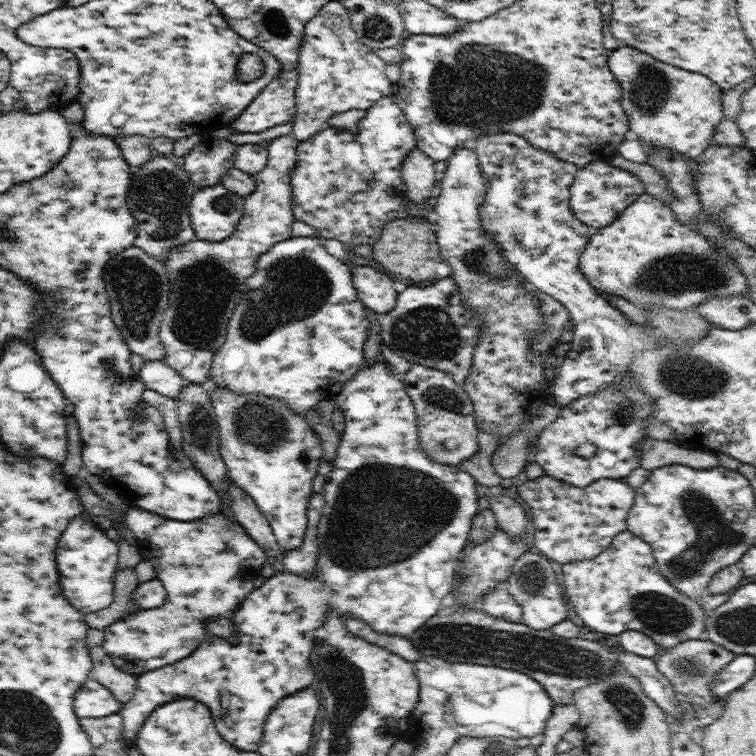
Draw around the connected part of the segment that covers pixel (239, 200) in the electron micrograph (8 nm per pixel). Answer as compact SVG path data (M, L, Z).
M222 183L198 189L190 200L190 218L200 240L217 243L236 230L245 198L229 191Z

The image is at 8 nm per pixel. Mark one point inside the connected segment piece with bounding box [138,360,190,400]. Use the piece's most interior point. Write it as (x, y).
(158, 375)

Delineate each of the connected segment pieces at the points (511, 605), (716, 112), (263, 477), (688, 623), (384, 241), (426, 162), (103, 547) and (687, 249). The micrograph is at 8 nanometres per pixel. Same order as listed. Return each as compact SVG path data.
M504 585L488 591L482 597L480 608L496 618L508 619L516 623L522 622L522 608Z
M622 46L609 54L608 67L622 88L622 108L630 122L631 135L638 136L651 148L668 148L688 160L697 158L712 143L712 134L723 118L723 96L721 88L704 74L690 72L676 66L655 60L652 56L632 46Z
M222 385L210 391L211 403L219 430L219 450L228 470L228 478L238 484L256 502L271 526L275 540L283 549L298 548L307 530L308 504L313 492L313 480L319 474L323 460L320 438L310 428L304 415L297 414L288 404L262 393L236 393Z
M628 529L618 534L608 548L590 560L562 566L566 599L583 620L584 629L619 635L638 631L649 636L661 650L688 639L705 638L706 616L699 600L680 594L656 566L652 547Z
M406 216L406 218L396 218L384 225L380 238L373 244L371 257L390 274L397 278L410 278L414 283L422 283L423 280L432 280L436 277L436 264L441 260L438 250L436 233L433 232L432 219L424 216Z
M414 148L404 158L402 178L406 183L409 202L414 202L416 206L426 204L429 199L435 196L434 186L438 182L434 169L435 162L434 159L418 148Z
M82 511L76 517L70 519L70 523L66 527L66 531L62 534L56 548L56 563L58 563L58 575L60 575L60 589L64 593L64 597L72 604L76 610L88 613L98 612L99 610L108 608L115 596L114 580L116 572L118 572L118 546L106 534L105 530L100 529L94 520L93 515Z
M646 191L612 224L592 231L578 268L602 295L624 298L644 313L652 308L685 311L710 298L750 295L736 259L724 248L714 249L710 239L678 221L670 206Z

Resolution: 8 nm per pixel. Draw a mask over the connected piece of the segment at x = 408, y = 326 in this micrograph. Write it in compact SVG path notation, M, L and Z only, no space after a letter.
M450 275L437 279L437 282L428 287L420 287L418 284L400 287L396 306L390 312L384 314L384 318L379 324L379 337L382 344L392 352L398 353L410 364L420 364L452 374L454 382L458 386L464 387L464 380L466 380L468 374L470 374L470 368L472 368L472 358L474 358L476 344L480 342L480 336L482 336L484 321L480 321L482 317L478 313L474 313L461 300L458 285L456 285L454 277Z

